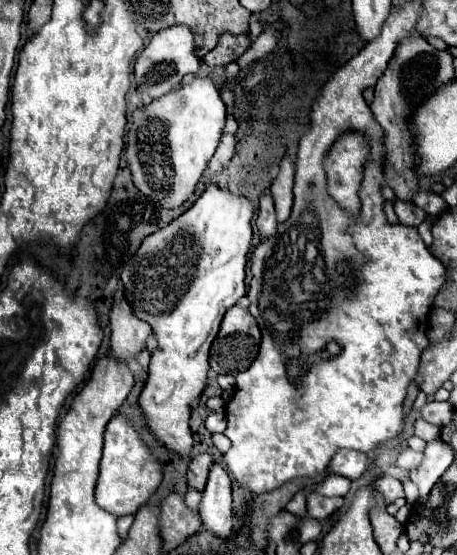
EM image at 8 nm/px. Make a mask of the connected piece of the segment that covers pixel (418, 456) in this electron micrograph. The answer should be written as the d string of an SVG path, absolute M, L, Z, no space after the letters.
M405 448L405 450L401 452L401 458L399 458L397 466L399 466L399 468L405 468L405 470L411 470L411 468L419 466L421 460L423 460L423 454L421 454L421 452L415 452L415 450L411 450L411 448Z

